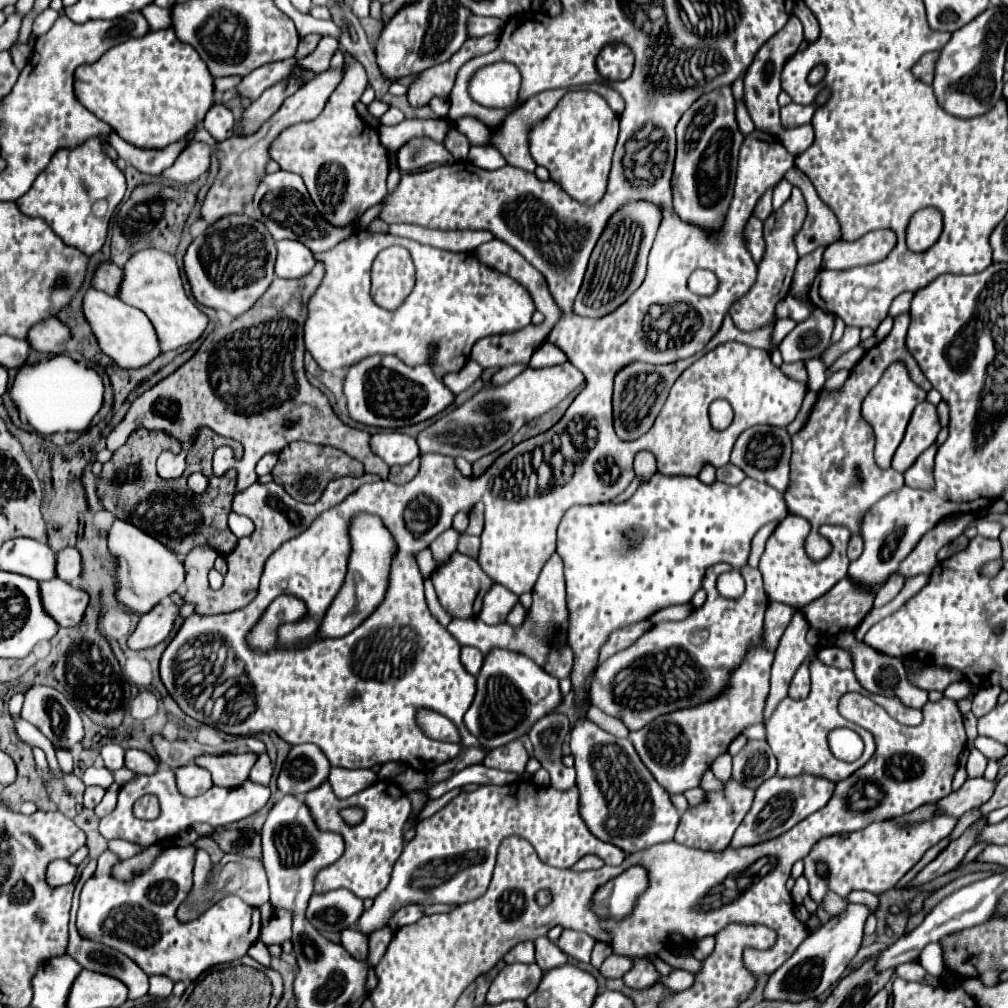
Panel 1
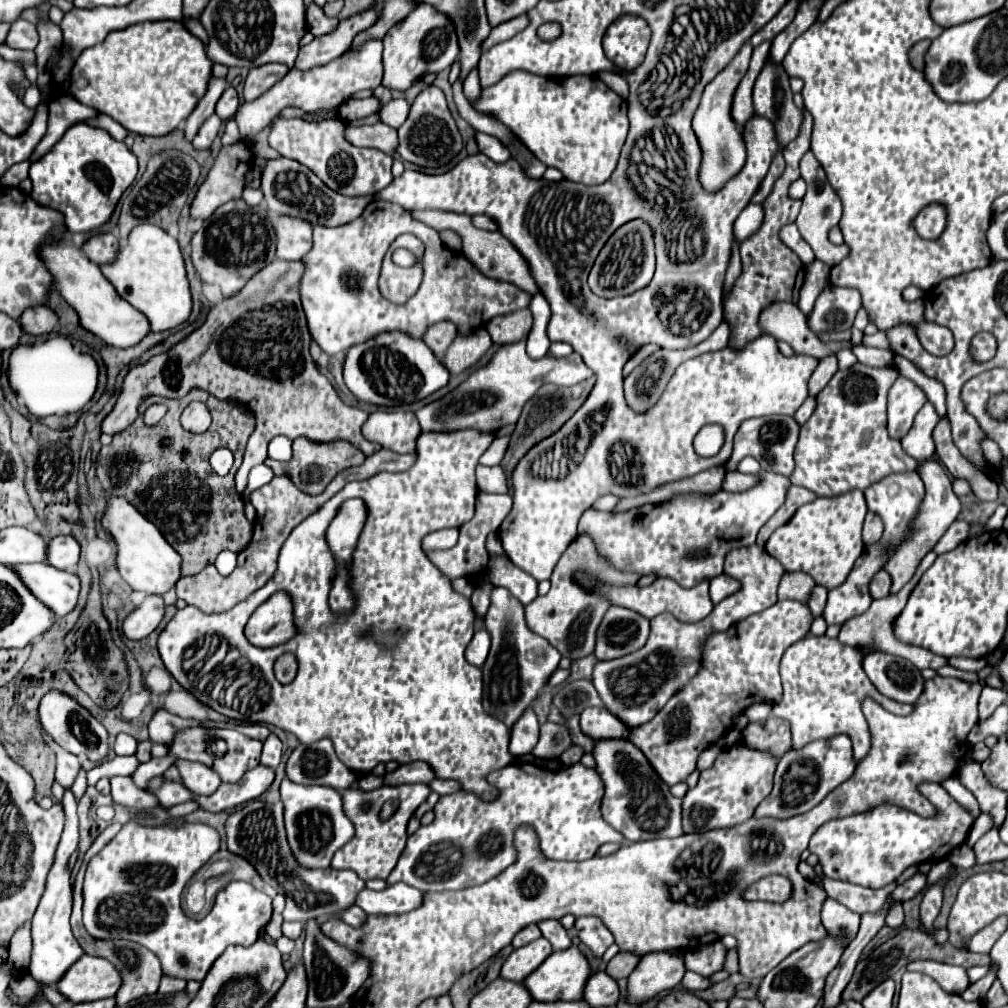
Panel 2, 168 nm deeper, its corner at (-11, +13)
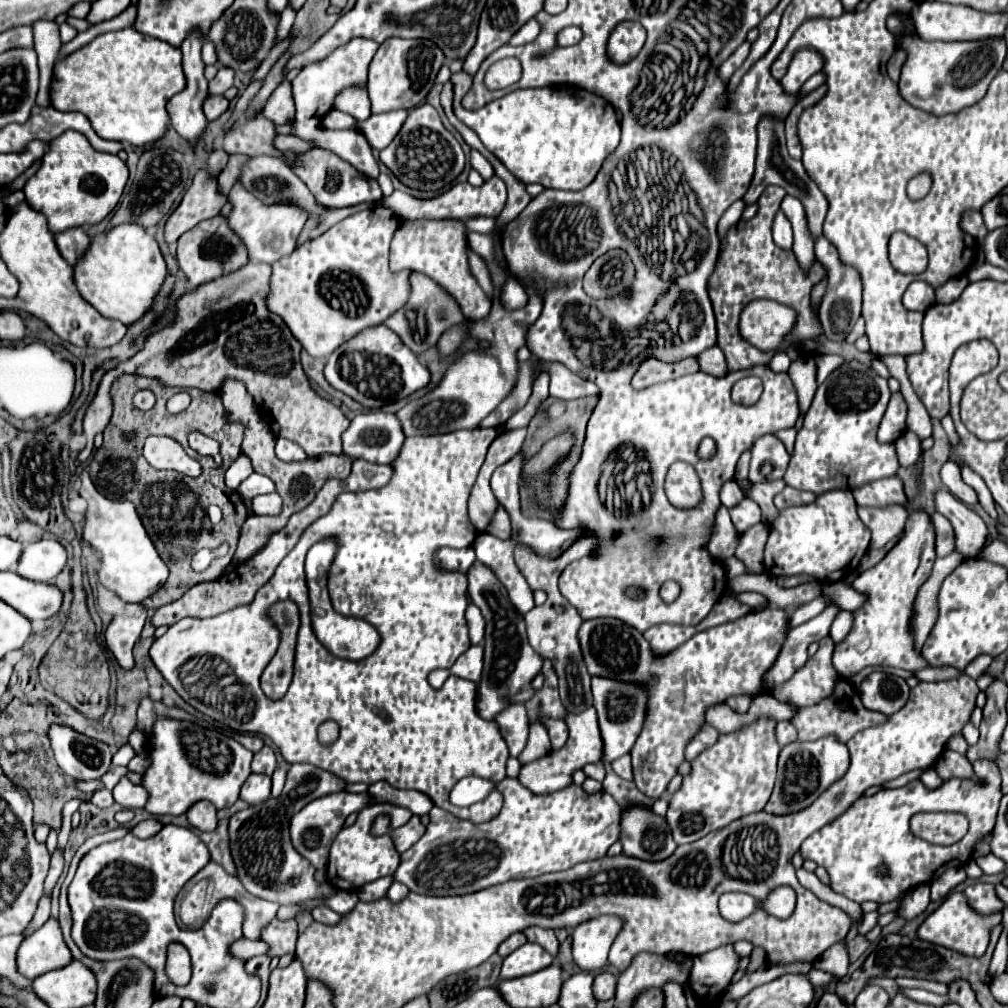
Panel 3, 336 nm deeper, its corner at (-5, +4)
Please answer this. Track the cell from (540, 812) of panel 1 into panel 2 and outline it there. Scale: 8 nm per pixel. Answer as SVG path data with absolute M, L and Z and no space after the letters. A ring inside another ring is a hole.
M581 762L559 768L557 772L547 768L537 768L535 764L509 764L497 772L493 772L493 780L489 782L497 790L497 798L483 800L471 792L455 792L441 796L435 804L435 820L427 826L421 826L415 834L409 836L407 846L387 878L387 886L397 882L411 884L421 892L443 892L443 890L463 890L471 886L485 884L499 872L503 872L511 862L515 862L515 846L513 832L519 824L529 824L537 830L541 840L541 850L547 858L555 860L587 860L595 856L597 848L607 842L623 844L625 838L615 828L611 828L599 812L603 798L603 782L593 768L583 766Z

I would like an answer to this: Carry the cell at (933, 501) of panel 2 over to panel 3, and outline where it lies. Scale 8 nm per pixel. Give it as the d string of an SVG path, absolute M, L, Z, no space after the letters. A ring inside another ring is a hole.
M913 511L903 529L901 541L887 553L887 557L853 579L853 589L863 593L867 599L857 611L853 611L853 627L849 635L841 643L835 643L833 665L841 677L849 679L869 665L899 667L905 671L929 667L923 655L915 651L911 619L917 591L929 579L935 563L933 535L935 533L929 515Z

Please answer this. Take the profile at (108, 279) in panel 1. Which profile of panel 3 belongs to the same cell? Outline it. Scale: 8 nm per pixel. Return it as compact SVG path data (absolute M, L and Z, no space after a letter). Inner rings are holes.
M81 227L55 233L53 237L55 237L55 243L59 247L59 253L65 257L65 261L69 265L75 265L77 259L81 259L81 255L85 253L85 249L89 247L89 241L91 241Z

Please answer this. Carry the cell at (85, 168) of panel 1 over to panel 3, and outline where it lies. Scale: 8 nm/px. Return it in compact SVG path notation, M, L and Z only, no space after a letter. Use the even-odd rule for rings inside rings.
M65 131L49 143L37 173L27 181L23 193L27 203L47 217L49 229L59 233L103 221L119 203L127 177L129 169L117 155L99 153L77 131Z

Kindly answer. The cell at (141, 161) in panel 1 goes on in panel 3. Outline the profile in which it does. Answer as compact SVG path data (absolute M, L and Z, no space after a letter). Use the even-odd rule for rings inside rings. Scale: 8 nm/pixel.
M219 67L219 73L215 75L215 79L209 81L209 93L217 95L217 93L225 93L235 81L235 71L229 67Z

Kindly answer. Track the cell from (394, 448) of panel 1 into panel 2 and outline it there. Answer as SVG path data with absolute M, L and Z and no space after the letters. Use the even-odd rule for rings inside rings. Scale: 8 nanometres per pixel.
M373 412L363 424L367 440L399 454L415 452L421 426L413 412Z

